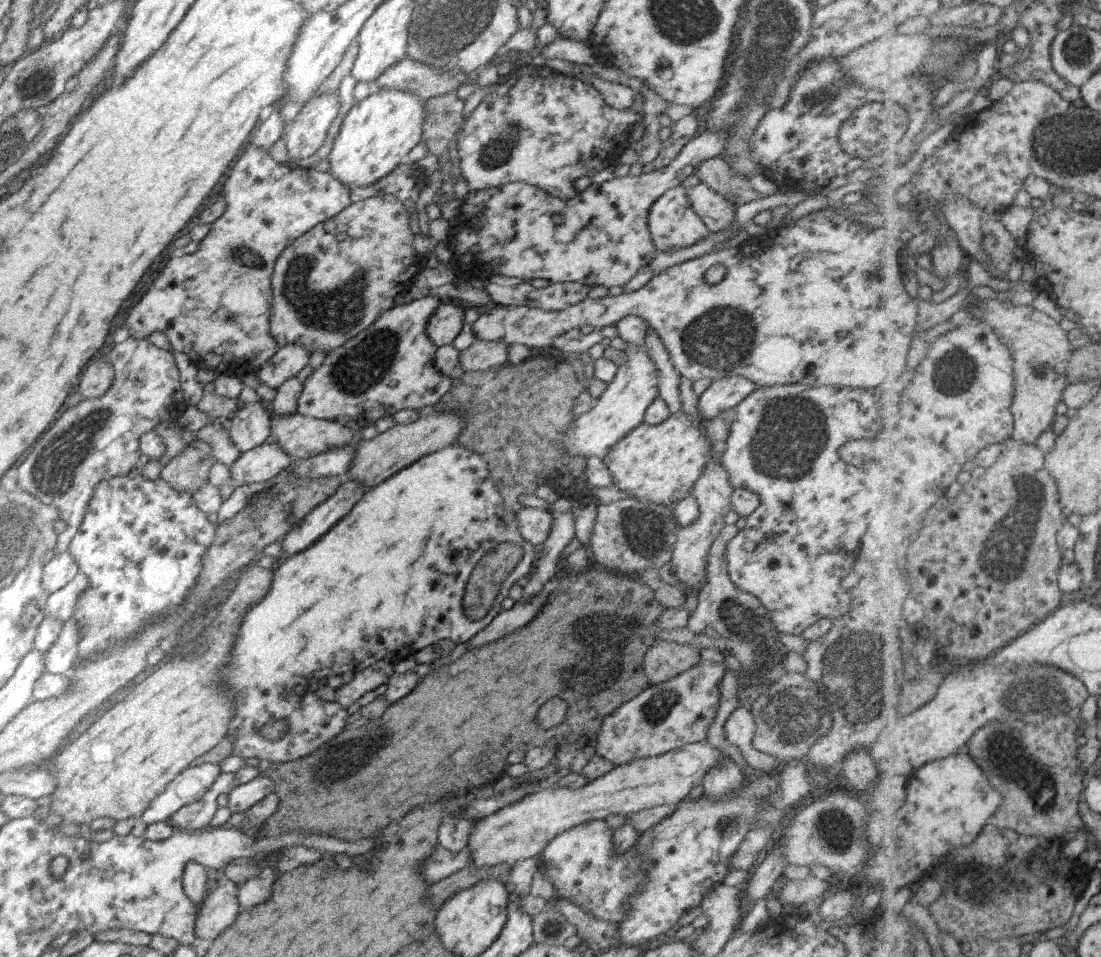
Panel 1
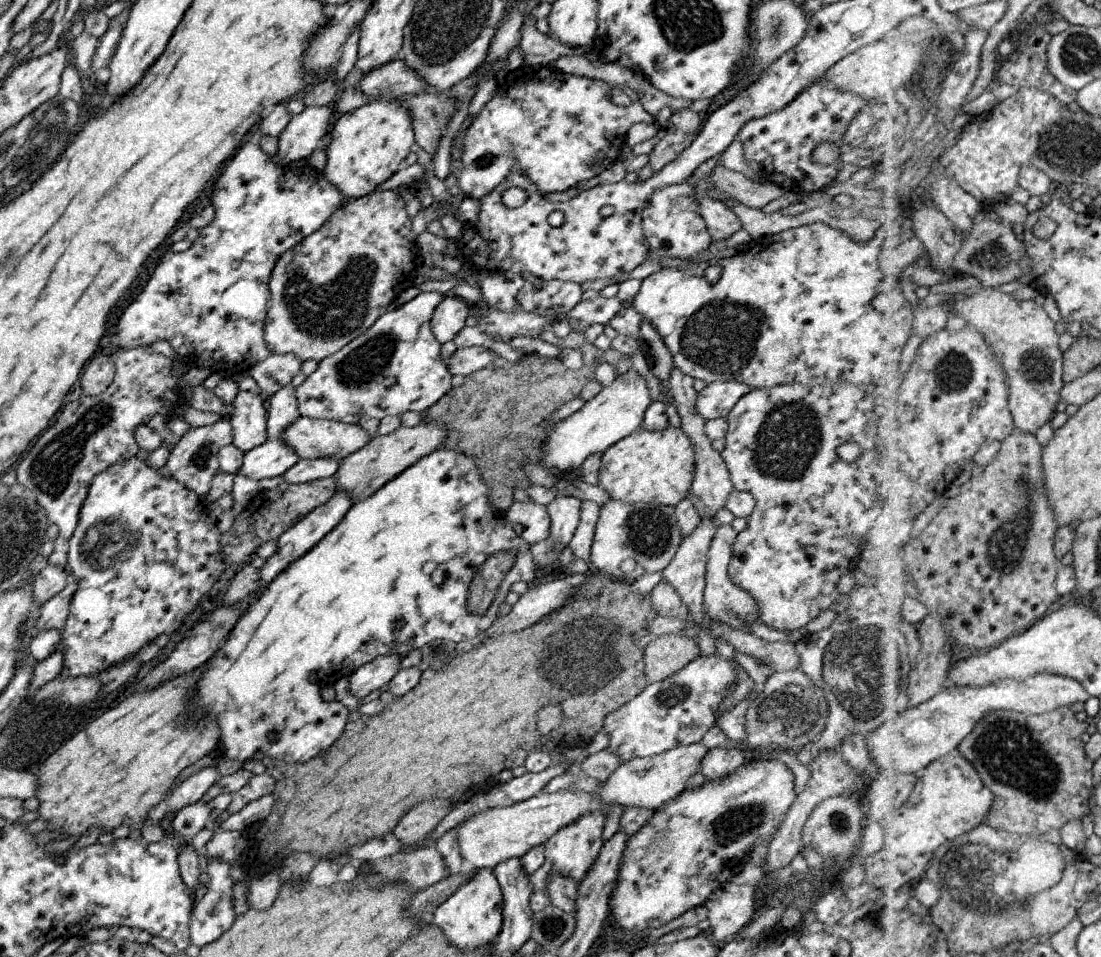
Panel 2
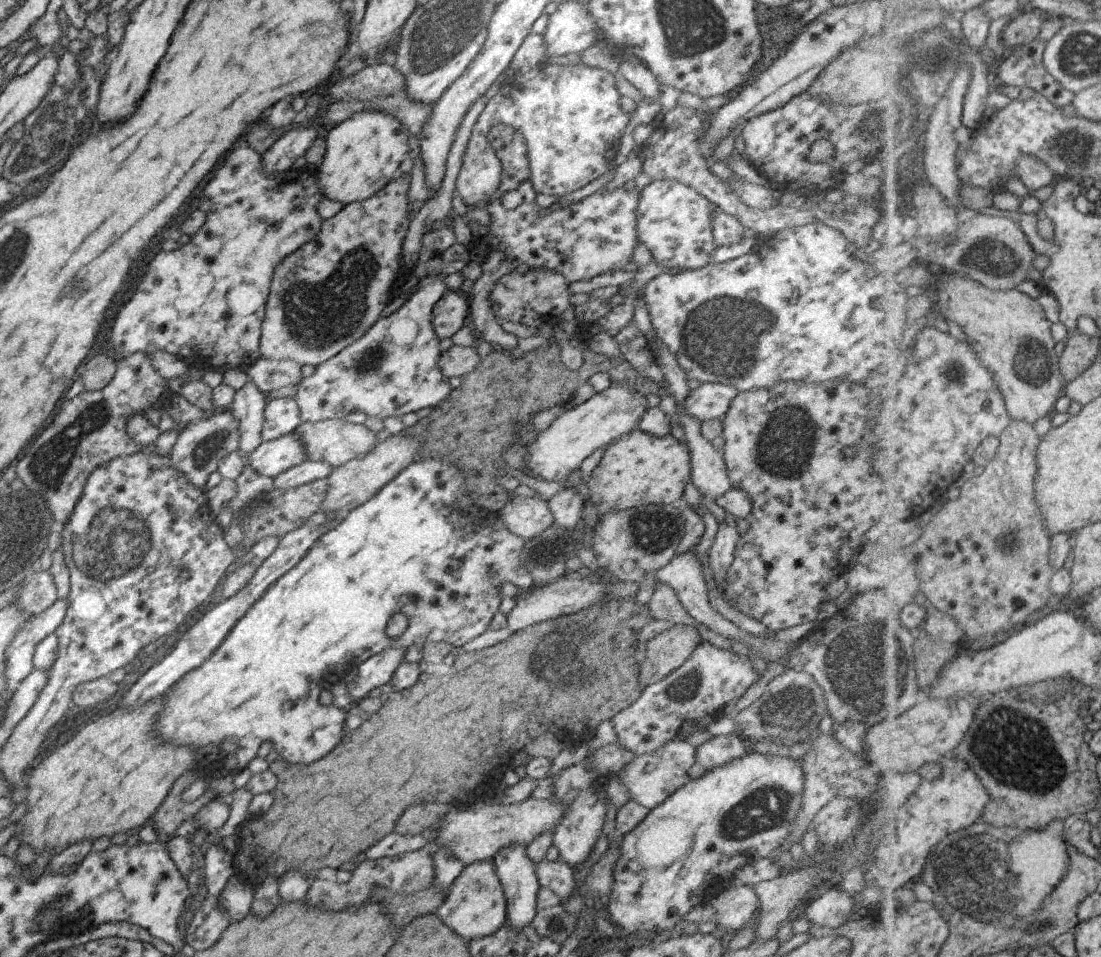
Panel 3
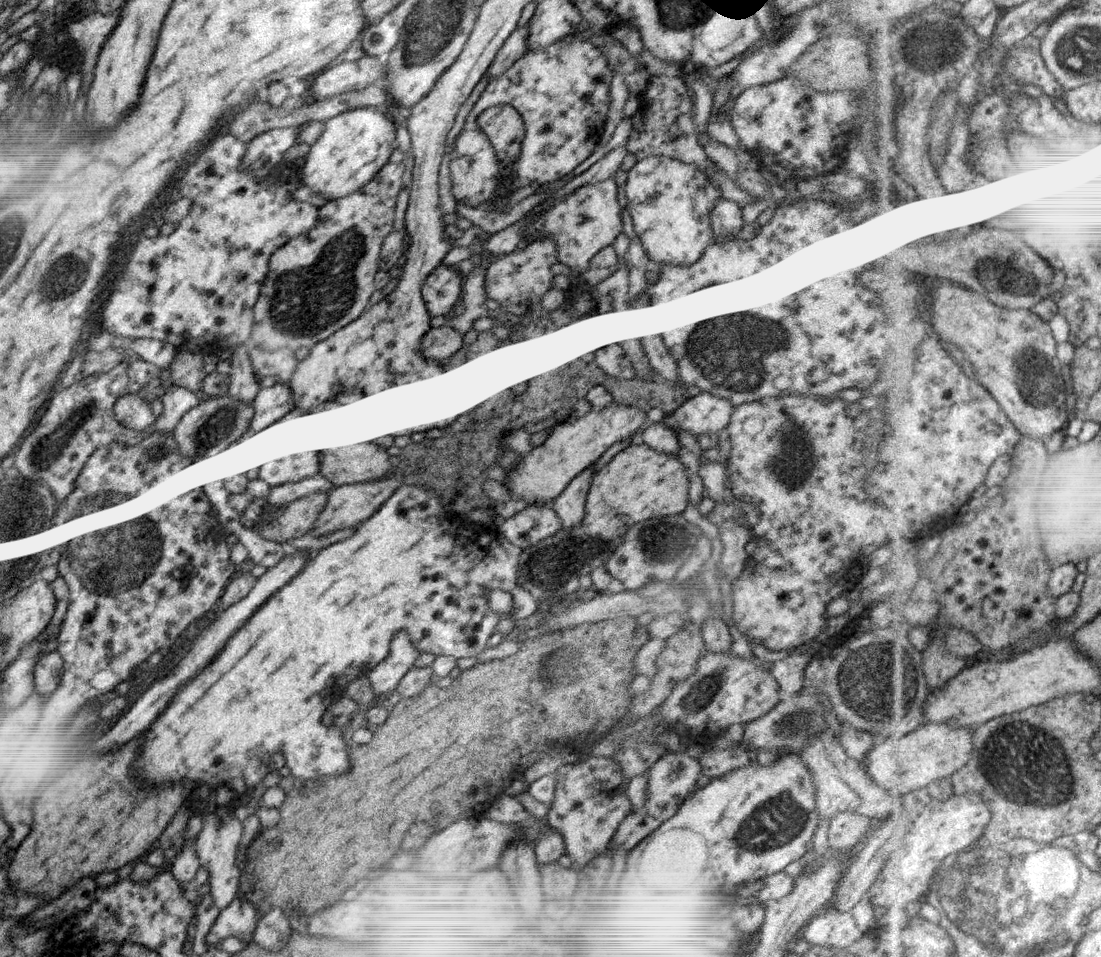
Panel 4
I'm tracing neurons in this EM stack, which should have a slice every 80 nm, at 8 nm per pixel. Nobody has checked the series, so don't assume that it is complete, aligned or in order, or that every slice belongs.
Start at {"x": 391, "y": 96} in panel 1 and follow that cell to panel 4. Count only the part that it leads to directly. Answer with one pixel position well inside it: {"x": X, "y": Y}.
{"x": 355, "y": 146}

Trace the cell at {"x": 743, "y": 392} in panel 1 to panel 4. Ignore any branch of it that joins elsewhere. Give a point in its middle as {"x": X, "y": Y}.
{"x": 706, "y": 415}

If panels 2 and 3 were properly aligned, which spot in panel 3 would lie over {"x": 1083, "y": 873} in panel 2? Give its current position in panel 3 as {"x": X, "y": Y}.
{"x": 1083, "y": 873}

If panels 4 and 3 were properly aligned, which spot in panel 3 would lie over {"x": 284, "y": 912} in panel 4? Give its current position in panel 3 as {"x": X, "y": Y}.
{"x": 277, "y": 891}

